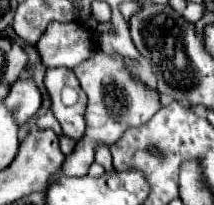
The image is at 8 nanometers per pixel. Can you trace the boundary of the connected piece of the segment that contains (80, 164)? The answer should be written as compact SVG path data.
M96 50L94 56L90 56L90 60L82 62L82 64L78 64L78 68L74 68L74 74L80 80L82 90L88 94L88 108L84 114L86 116L86 134L82 136L82 140L76 142L74 152L66 156L60 172L48 180L48 186L52 182L56 182L62 174L64 176L86 176L90 164L94 162L94 154L96 154L98 146L112 146L122 136L124 130L144 124L162 108L160 94L156 90L150 90L142 82L134 80L124 70L122 56L106 56Z

